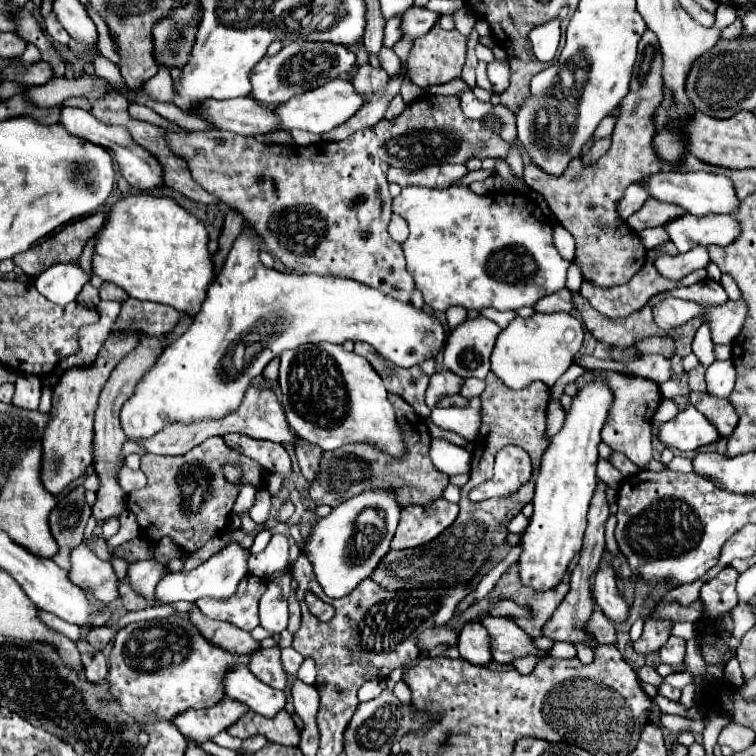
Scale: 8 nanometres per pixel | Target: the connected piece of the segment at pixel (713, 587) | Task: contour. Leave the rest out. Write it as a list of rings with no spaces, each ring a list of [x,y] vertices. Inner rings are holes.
[[[720,572],[714,580],[706,582],[700,598],[704,600],[704,608],[706,608],[706,616],[710,620],[720,618],[724,612],[730,612],[736,604],[738,604],[738,594],[732,588],[732,582],[736,582],[738,574],[734,572]]]

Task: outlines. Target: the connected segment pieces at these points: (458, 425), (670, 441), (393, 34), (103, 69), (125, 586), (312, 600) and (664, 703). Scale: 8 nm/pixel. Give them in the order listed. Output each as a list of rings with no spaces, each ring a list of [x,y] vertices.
[[[470,398],[468,404],[462,408],[434,408],[430,414],[430,420],[440,430],[450,430],[466,438],[468,442],[474,442],[480,430],[480,398]]]
[[[686,406],[674,420],[662,426],[658,440],[670,448],[678,450],[698,450],[700,446],[708,446],[718,442],[722,436],[712,426],[706,416],[702,416],[694,406]]]
[[[396,14],[394,18],[390,18],[390,20],[386,22],[386,28],[384,28],[384,46],[386,46],[386,48],[392,48],[392,46],[402,38],[400,20],[402,20],[402,14]]]
[[[102,54],[96,56],[96,60],[94,60],[94,68],[96,68],[96,74],[98,74],[100,78],[108,80],[110,84],[114,84],[114,88],[122,88],[124,78],[120,76],[120,70],[118,70],[110,60],[106,60]]]
[[[128,576],[122,580],[122,586],[120,586],[120,598],[122,598],[122,606],[124,606],[126,610],[142,610],[142,608],[148,606],[146,600],[144,600],[144,596],[140,596],[140,594],[130,586]]]
[[[306,594],[306,604],[308,604],[308,610],[320,620],[320,622],[328,622],[332,616],[334,616],[334,608],[326,602],[322,602],[320,598],[316,598],[314,594]]]
[[[656,696],[654,702],[656,702],[656,704],[660,706],[660,710],[666,712],[666,714],[678,714],[678,716],[684,716],[684,714],[686,714],[686,708],[682,708],[678,702],[672,702],[672,700],[664,698],[664,696]]]

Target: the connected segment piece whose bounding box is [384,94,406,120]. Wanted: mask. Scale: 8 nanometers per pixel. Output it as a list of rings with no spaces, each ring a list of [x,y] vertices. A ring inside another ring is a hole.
[[[398,94],[394,97],[390,105],[388,106],[384,118],[392,120],[398,117],[406,108],[406,104],[401,96]]]

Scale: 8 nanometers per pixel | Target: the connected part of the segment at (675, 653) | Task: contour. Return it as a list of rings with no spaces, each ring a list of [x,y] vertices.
[[[672,636],[666,642],[666,646],[660,650],[660,660],[664,664],[679,665],[684,661],[686,641]]]

